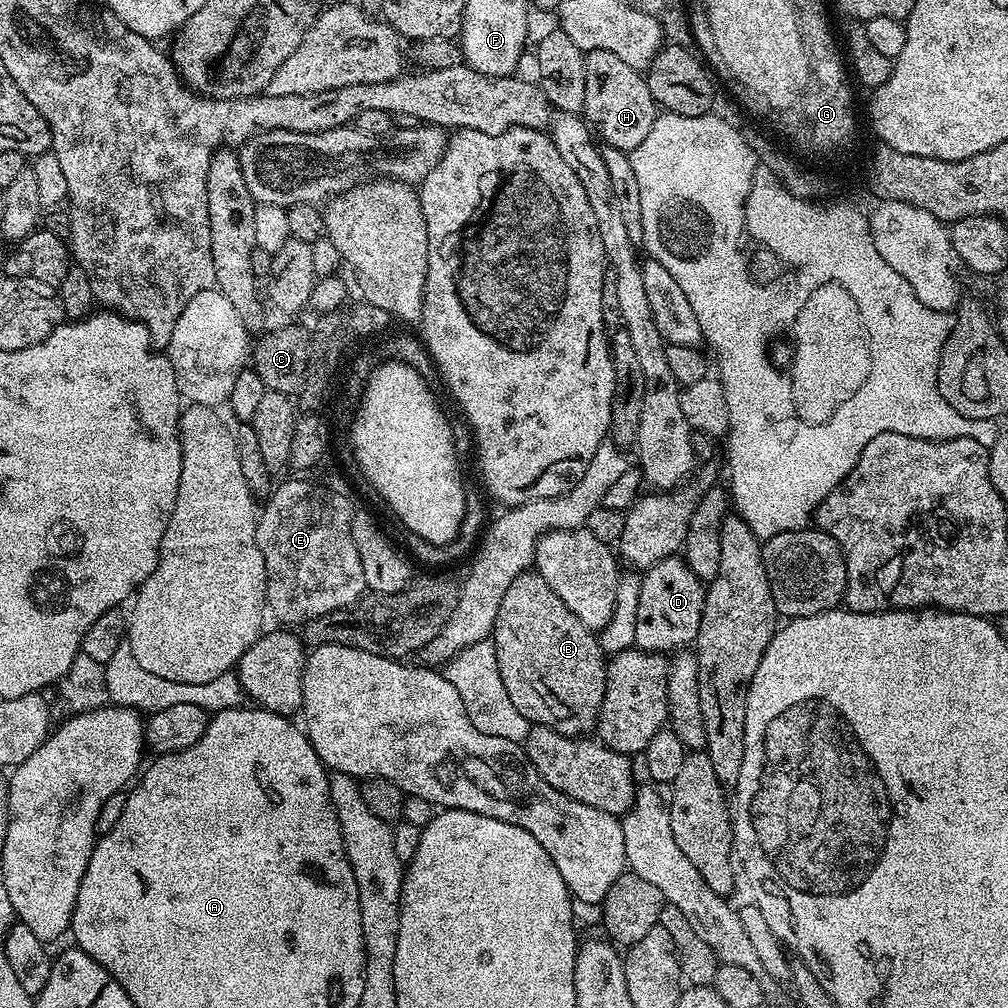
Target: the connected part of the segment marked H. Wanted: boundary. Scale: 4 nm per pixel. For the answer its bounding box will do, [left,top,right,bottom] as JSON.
[582,50,658,153]

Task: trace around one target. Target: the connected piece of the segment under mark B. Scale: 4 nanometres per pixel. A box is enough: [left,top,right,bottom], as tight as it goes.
[490,570,606,738]

